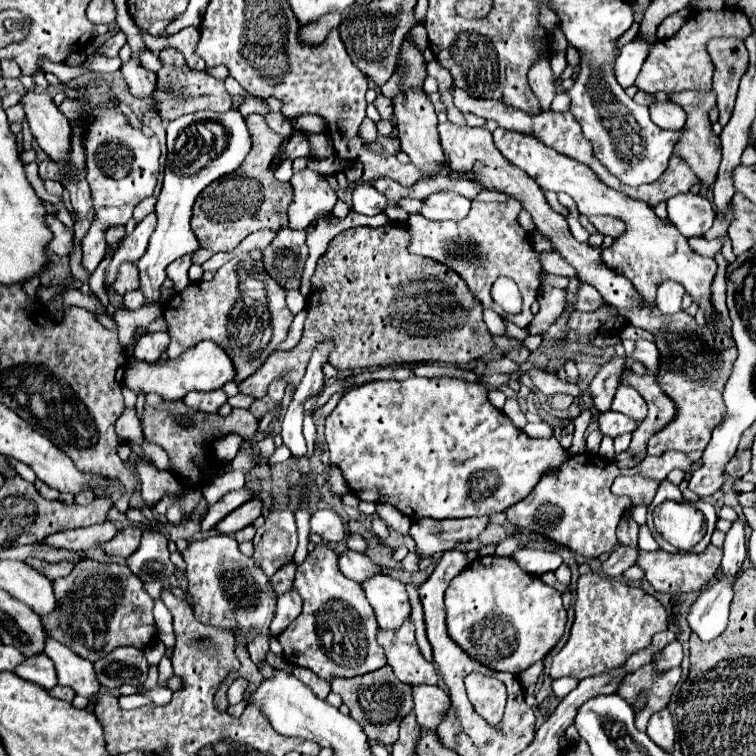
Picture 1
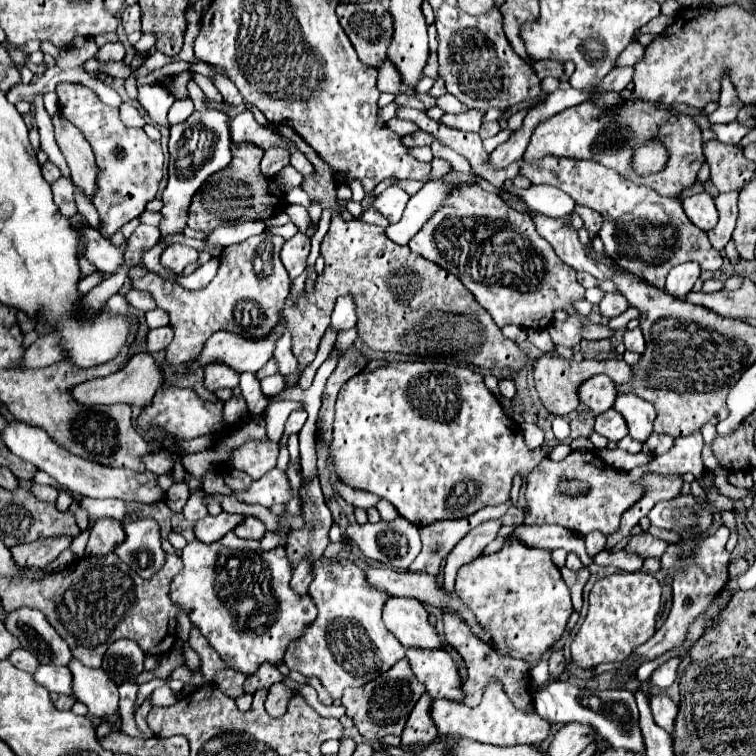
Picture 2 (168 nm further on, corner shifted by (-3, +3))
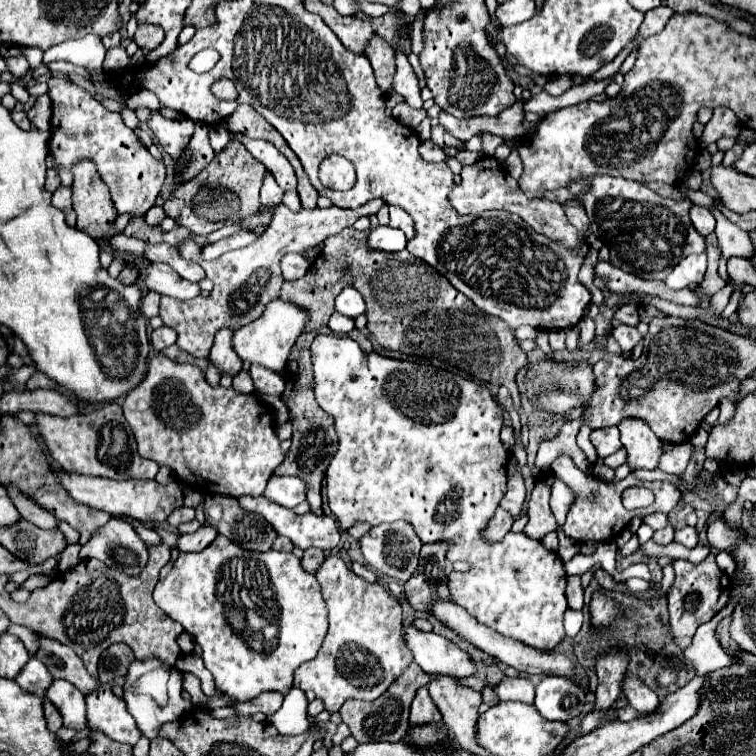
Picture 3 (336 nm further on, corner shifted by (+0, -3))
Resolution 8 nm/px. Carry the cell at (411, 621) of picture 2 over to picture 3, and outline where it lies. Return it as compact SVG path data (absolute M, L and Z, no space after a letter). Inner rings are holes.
M407 623L403 625L403 641L413 655L413 661L427 673L469 677L475 671L475 665L465 651L433 631L425 633L413 623Z

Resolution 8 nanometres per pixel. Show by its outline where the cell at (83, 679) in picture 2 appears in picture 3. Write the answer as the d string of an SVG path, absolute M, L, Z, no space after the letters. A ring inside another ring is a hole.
M99 685L93 695L85 695L87 703L87 727L101 731L119 743L135 745L141 731L135 719L127 713L125 701L115 697L111 685Z

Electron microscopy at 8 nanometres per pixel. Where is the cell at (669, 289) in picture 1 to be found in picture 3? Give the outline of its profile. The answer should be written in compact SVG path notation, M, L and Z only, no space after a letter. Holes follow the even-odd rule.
M705 253L689 255L671 271L671 275L665 279L665 285L671 289L685 289L691 283L701 283L705 275L705 267L707 267Z

